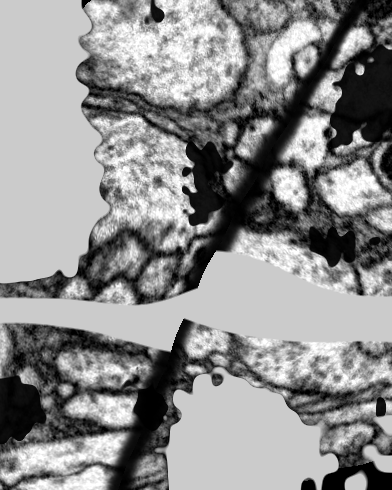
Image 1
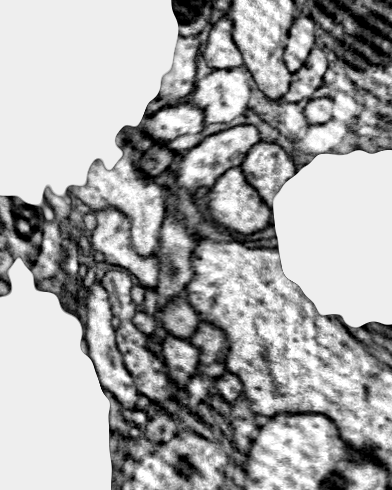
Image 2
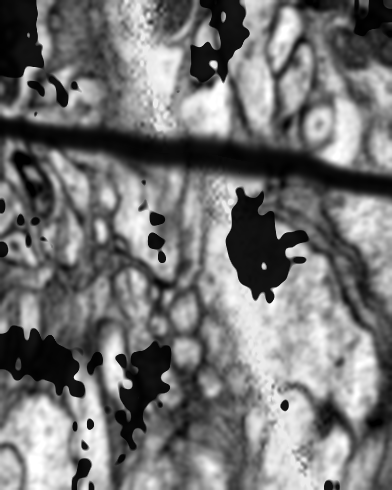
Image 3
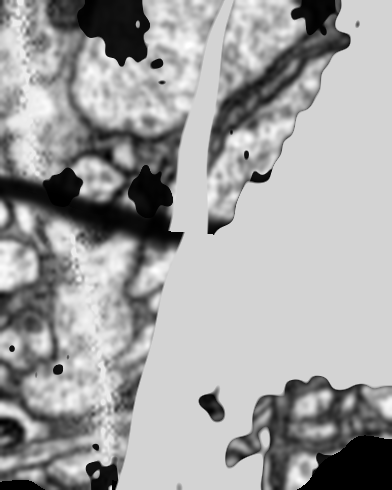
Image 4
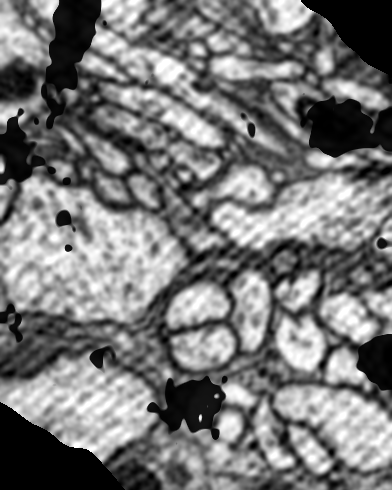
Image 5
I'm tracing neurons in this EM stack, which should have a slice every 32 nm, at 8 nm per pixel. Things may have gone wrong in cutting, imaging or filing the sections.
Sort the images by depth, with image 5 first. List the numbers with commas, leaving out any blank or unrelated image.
5, 2, 1, 3, 4

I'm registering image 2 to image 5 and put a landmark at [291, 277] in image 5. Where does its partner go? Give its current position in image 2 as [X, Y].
[165, 144]

